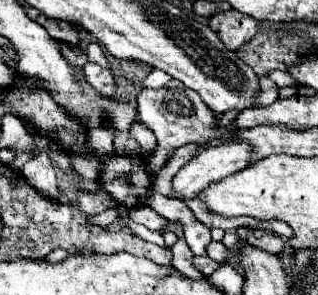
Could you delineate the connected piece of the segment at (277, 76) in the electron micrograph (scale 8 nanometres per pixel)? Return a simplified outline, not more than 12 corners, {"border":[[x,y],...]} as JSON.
{"border":[[281,70],[267,74],[279,88],[295,86],[293,78]]}

